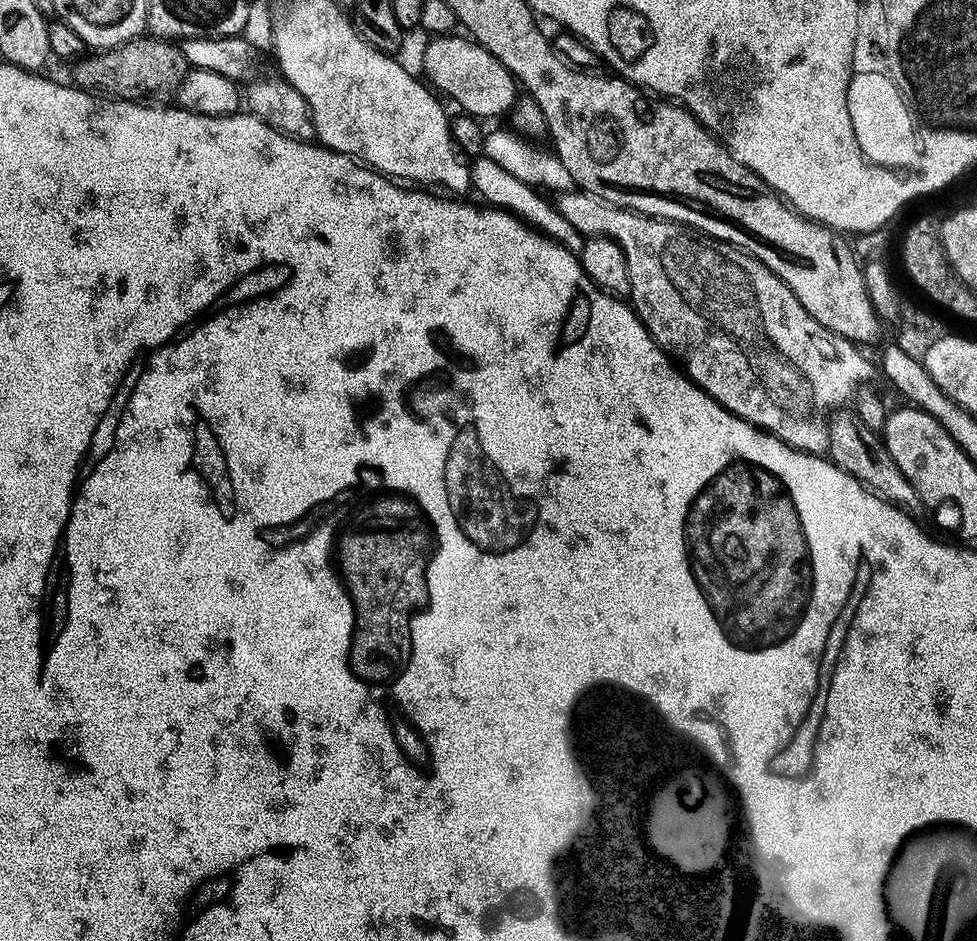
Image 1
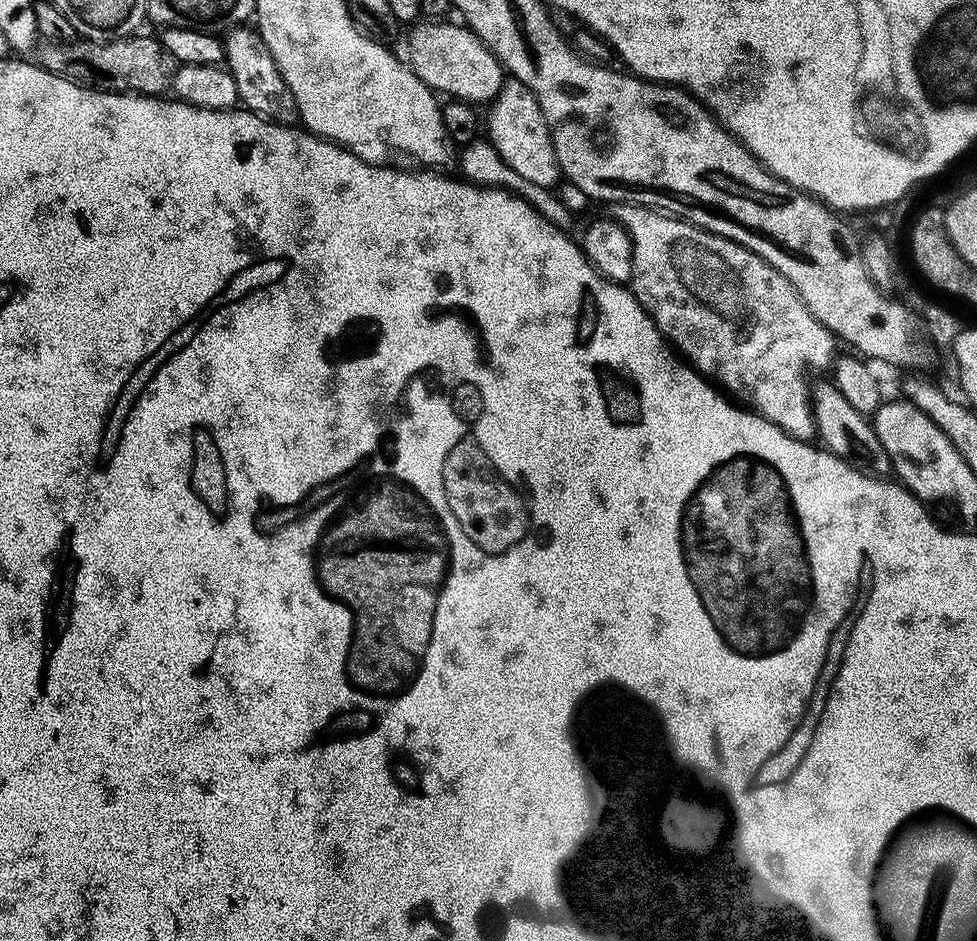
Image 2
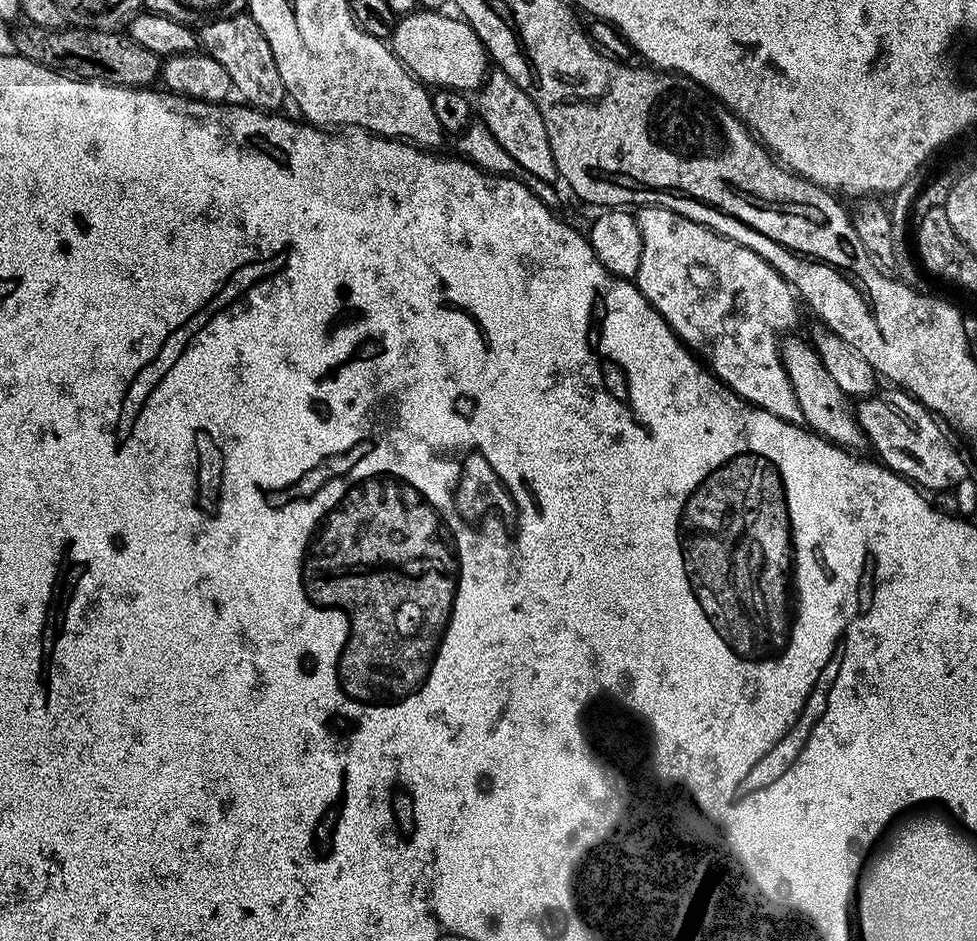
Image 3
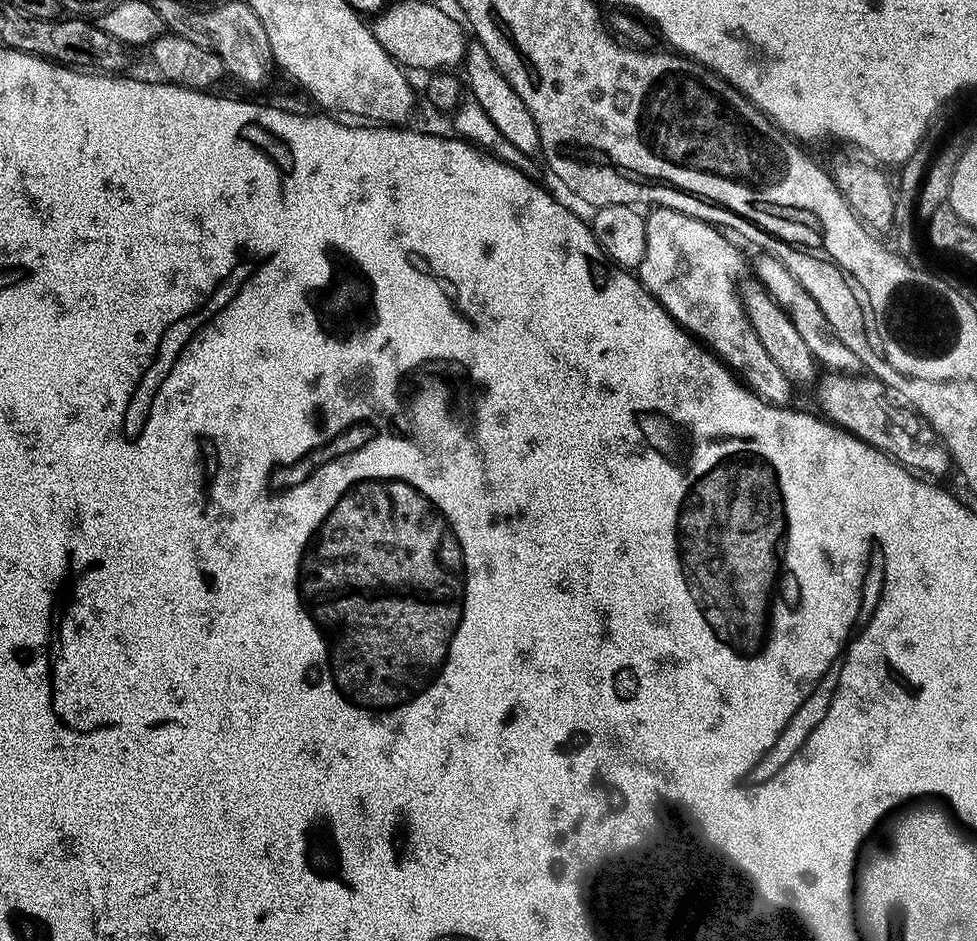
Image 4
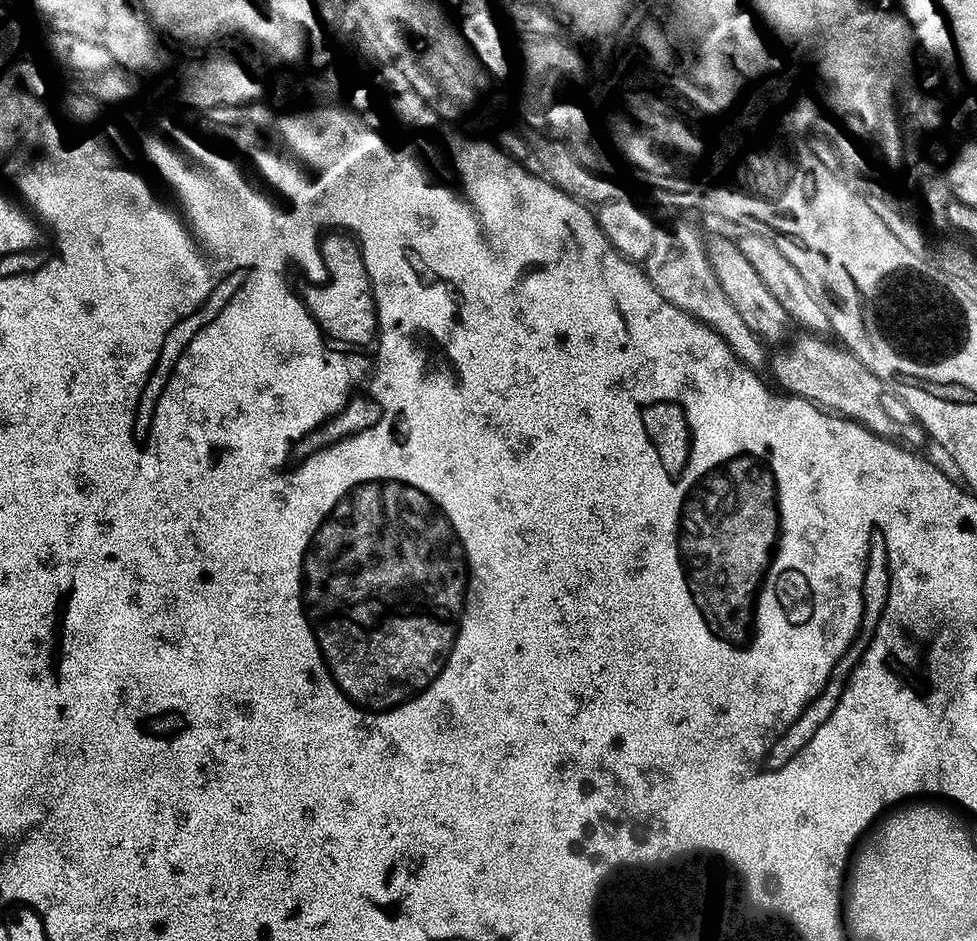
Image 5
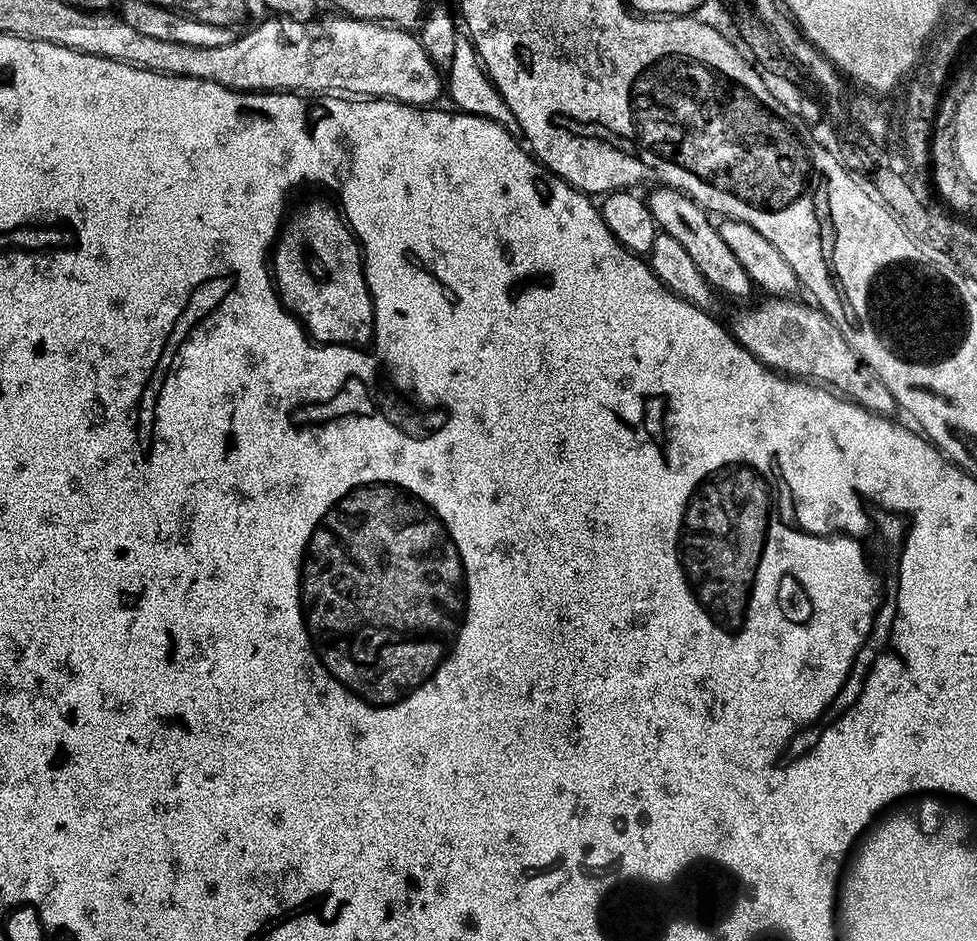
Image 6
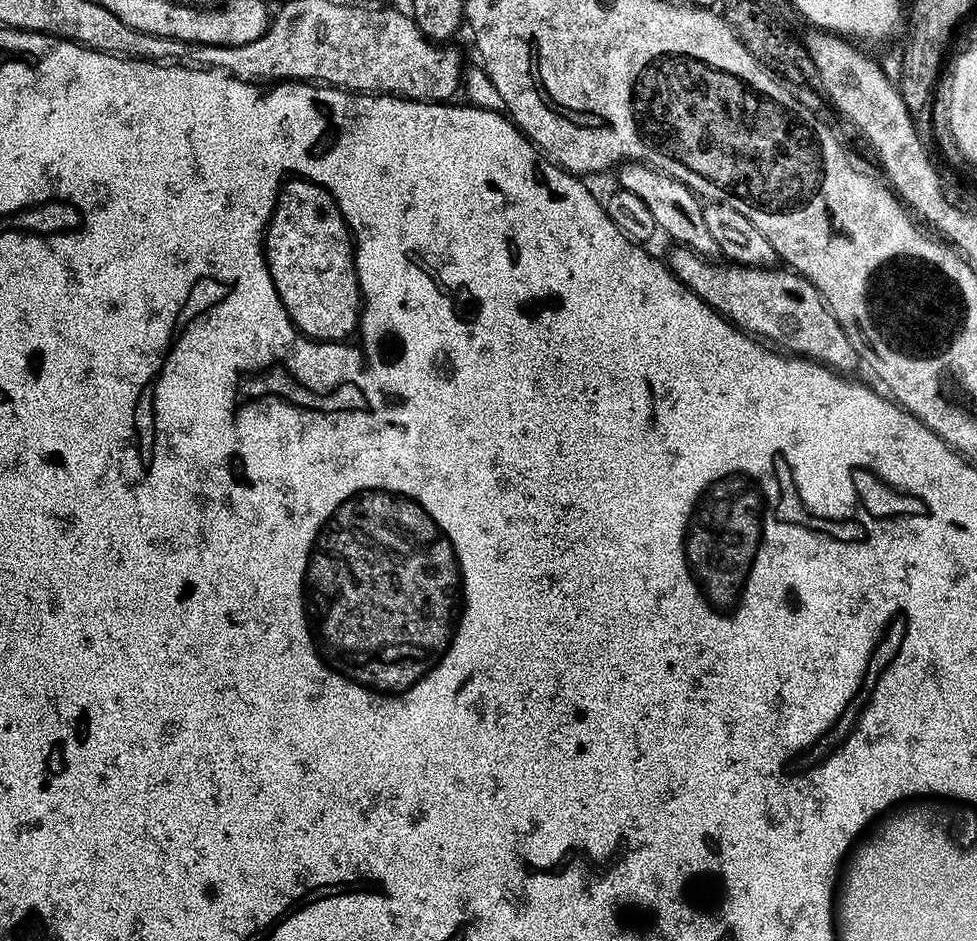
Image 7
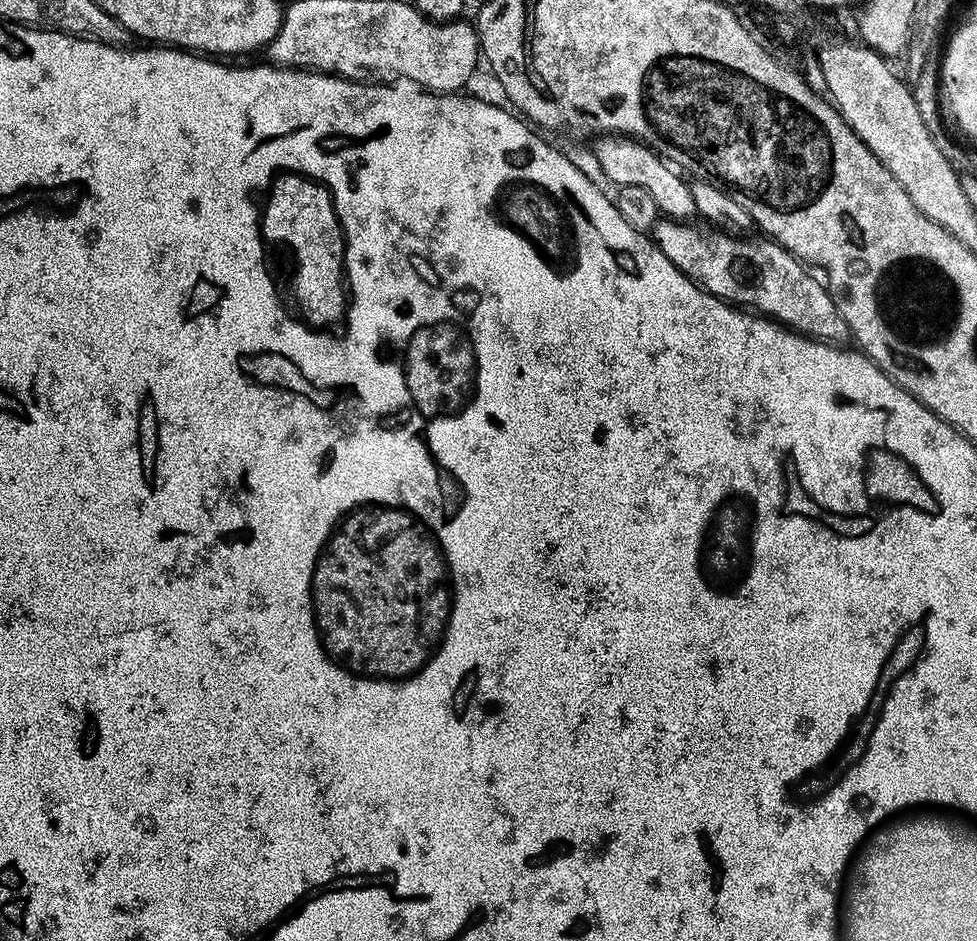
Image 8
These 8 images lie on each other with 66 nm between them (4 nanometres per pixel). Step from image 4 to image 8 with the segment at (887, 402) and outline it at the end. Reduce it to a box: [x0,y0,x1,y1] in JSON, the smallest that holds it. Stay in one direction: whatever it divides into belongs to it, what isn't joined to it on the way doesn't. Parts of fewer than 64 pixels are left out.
[650,218,849,346]

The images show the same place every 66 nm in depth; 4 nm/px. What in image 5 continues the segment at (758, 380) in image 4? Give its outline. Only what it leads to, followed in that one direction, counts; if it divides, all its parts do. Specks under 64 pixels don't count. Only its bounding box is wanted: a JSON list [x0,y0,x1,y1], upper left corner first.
[646,228,764,369]

